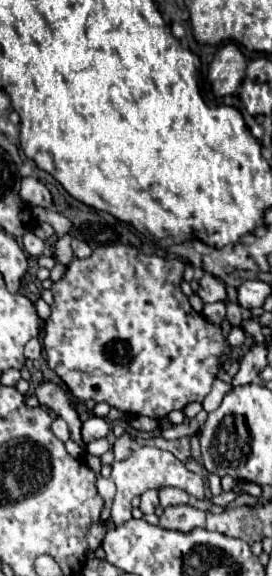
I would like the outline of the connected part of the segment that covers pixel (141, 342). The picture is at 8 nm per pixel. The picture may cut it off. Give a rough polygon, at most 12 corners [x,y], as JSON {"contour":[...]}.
{"contour":[[98,246],[52,284],[48,366],[166,418],[212,390],[222,330],[184,262]]}

